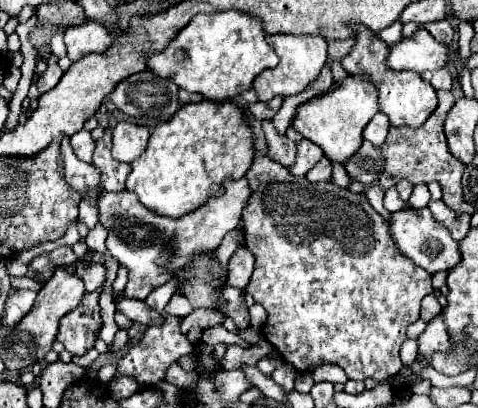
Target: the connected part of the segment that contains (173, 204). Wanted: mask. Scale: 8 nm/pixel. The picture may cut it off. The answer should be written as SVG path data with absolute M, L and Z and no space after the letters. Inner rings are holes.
M203 100L197 104L181 106L167 122L153 128L145 152L131 162L131 174L127 176L127 190L135 192L139 202L159 216L181 218L193 212L207 200L207 196L223 194L223 182L227 178L239 180L245 176L253 160L253 130L247 126L243 108L235 102L211 102Z

